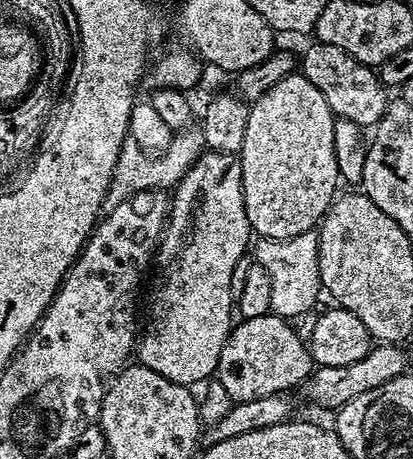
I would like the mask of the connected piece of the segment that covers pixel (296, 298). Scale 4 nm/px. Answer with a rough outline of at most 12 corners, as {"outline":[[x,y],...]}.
{"outline":[[318,233],[258,239],[270,311],[309,311],[321,294]]}

